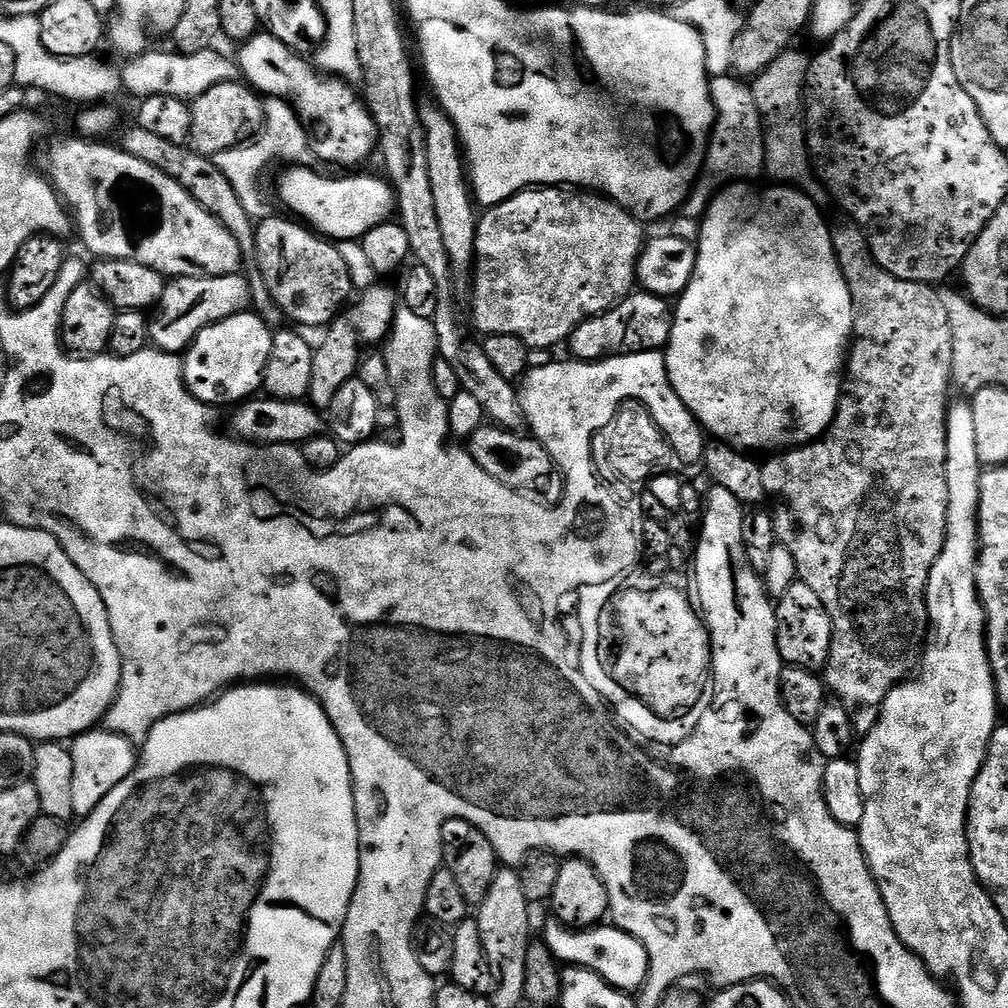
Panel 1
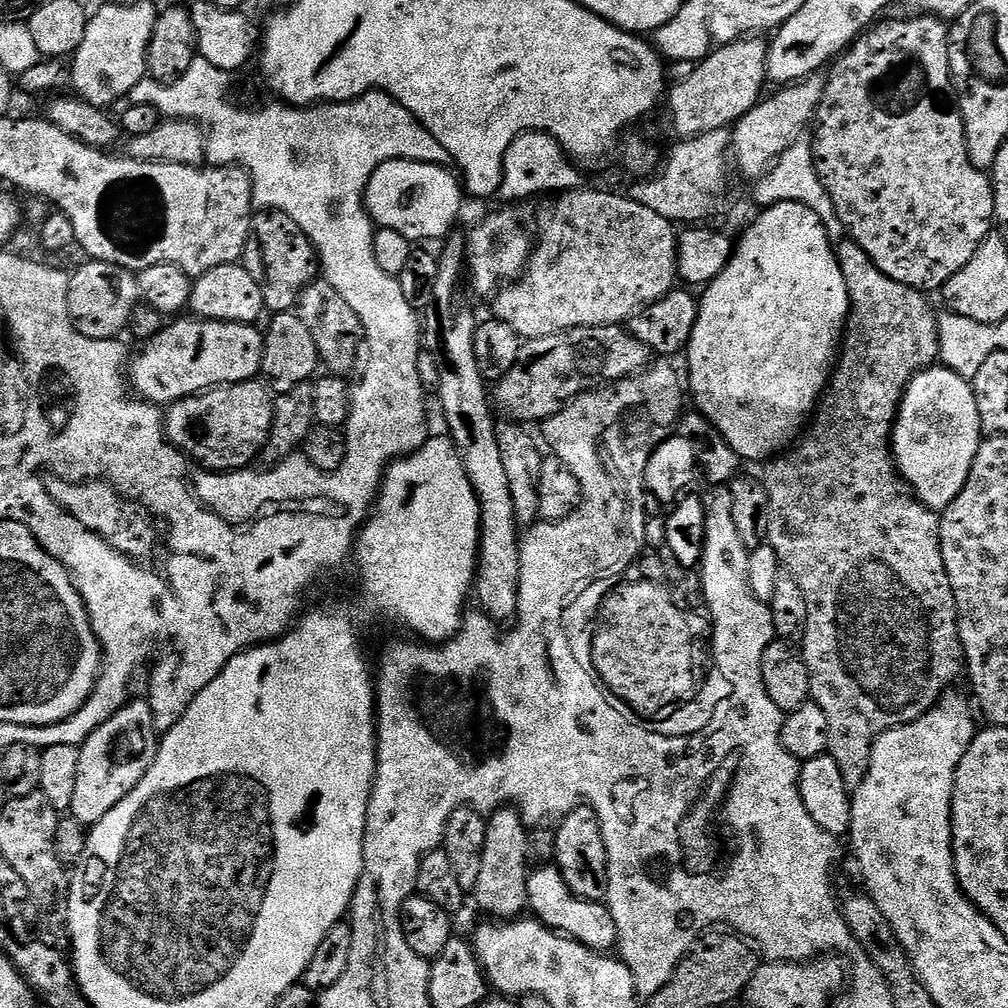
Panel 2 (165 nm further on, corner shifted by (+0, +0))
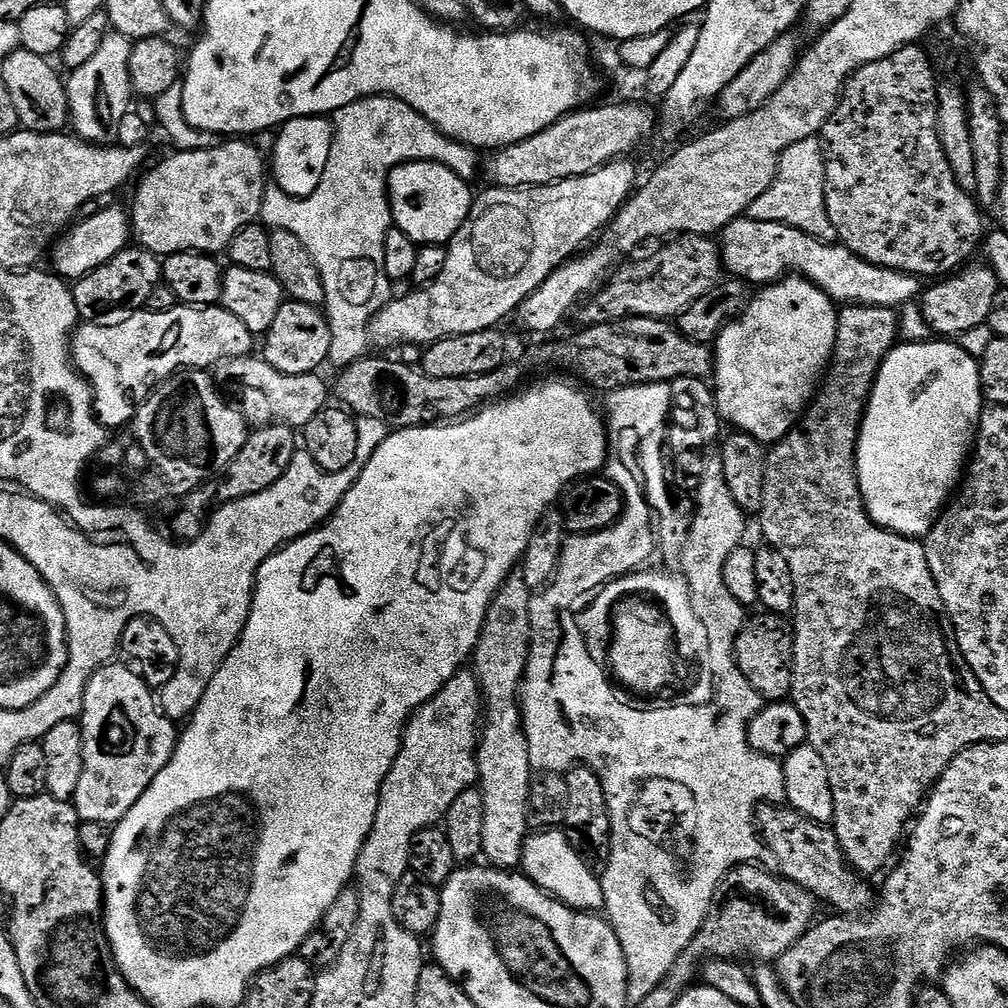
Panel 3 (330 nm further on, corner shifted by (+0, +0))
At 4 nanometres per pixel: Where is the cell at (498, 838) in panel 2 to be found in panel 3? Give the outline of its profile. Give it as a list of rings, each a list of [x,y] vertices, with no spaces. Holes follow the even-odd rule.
[[[513,570],[502,582],[486,610],[480,640],[474,653],[476,681],[482,693],[482,727],[478,732],[476,746],[476,775],[482,794],[482,806],[486,806],[486,822],[482,825],[482,856],[491,867],[505,870],[520,868],[524,841],[530,835],[528,803],[534,769],[530,762],[530,750],[524,733],[524,721],[520,718],[520,685],[524,682],[524,671],[528,665],[528,655],[532,649],[532,623],[530,622],[530,602],[534,592],[526,586],[519,571]]]

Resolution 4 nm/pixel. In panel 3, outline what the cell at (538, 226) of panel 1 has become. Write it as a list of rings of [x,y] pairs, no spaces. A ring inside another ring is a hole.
[[[681,236],[660,247],[664,246],[665,248],[657,250],[656,256],[642,261],[641,264],[625,263],[619,270],[613,271],[604,287],[579,309],[581,325],[613,324],[615,320],[625,320],[628,316],[649,316],[655,320],[676,318],[694,302],[698,302],[698,298],[702,298],[721,283],[720,249],[715,239],[706,236]]]

